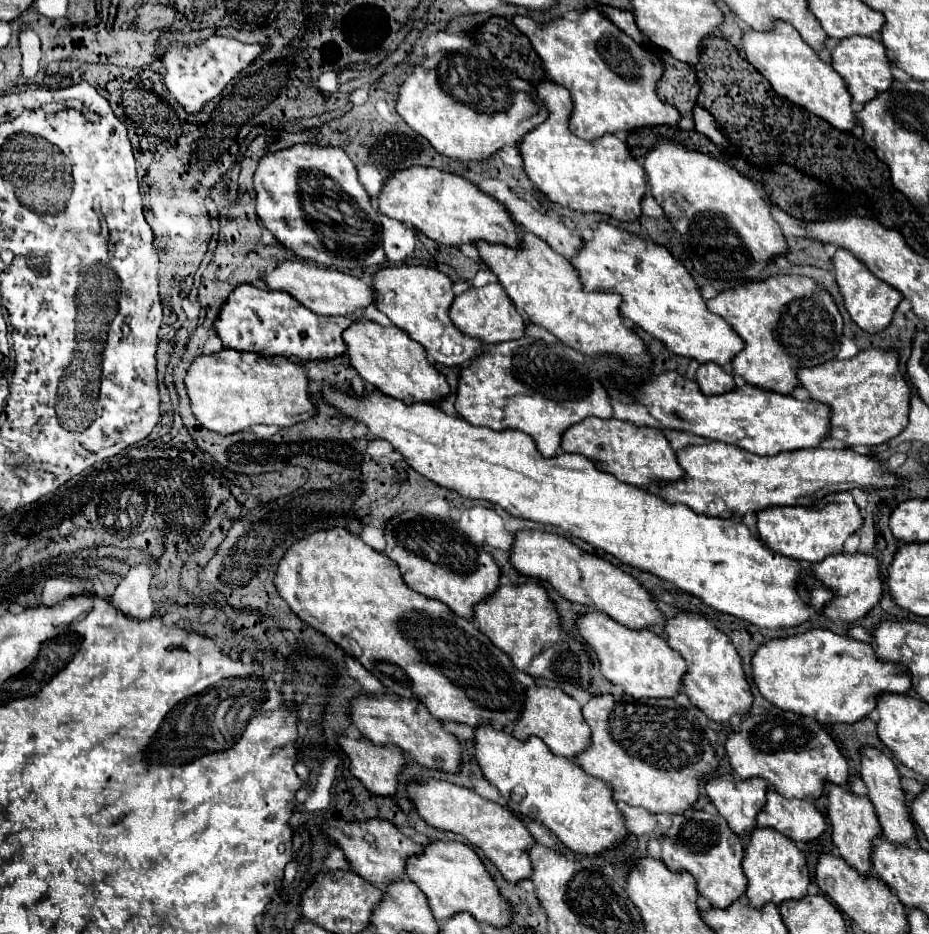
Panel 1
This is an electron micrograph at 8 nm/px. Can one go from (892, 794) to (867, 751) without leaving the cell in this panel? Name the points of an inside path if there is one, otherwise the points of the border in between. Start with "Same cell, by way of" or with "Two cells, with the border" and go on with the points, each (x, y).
Same cell, by way of (882, 788), (876, 760)

